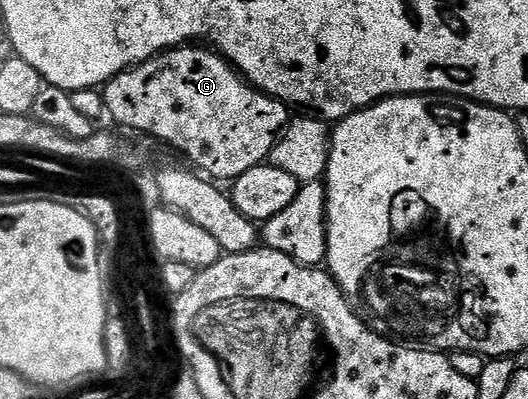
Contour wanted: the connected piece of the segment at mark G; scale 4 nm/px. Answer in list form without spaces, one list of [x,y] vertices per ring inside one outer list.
[[[181,46],[137,64],[103,85],[104,107],[124,128],[145,132],[164,144],[184,152],[193,169],[216,182],[237,180],[246,170],[265,163],[276,139],[288,126],[289,105],[253,88],[219,52],[208,46]]]

